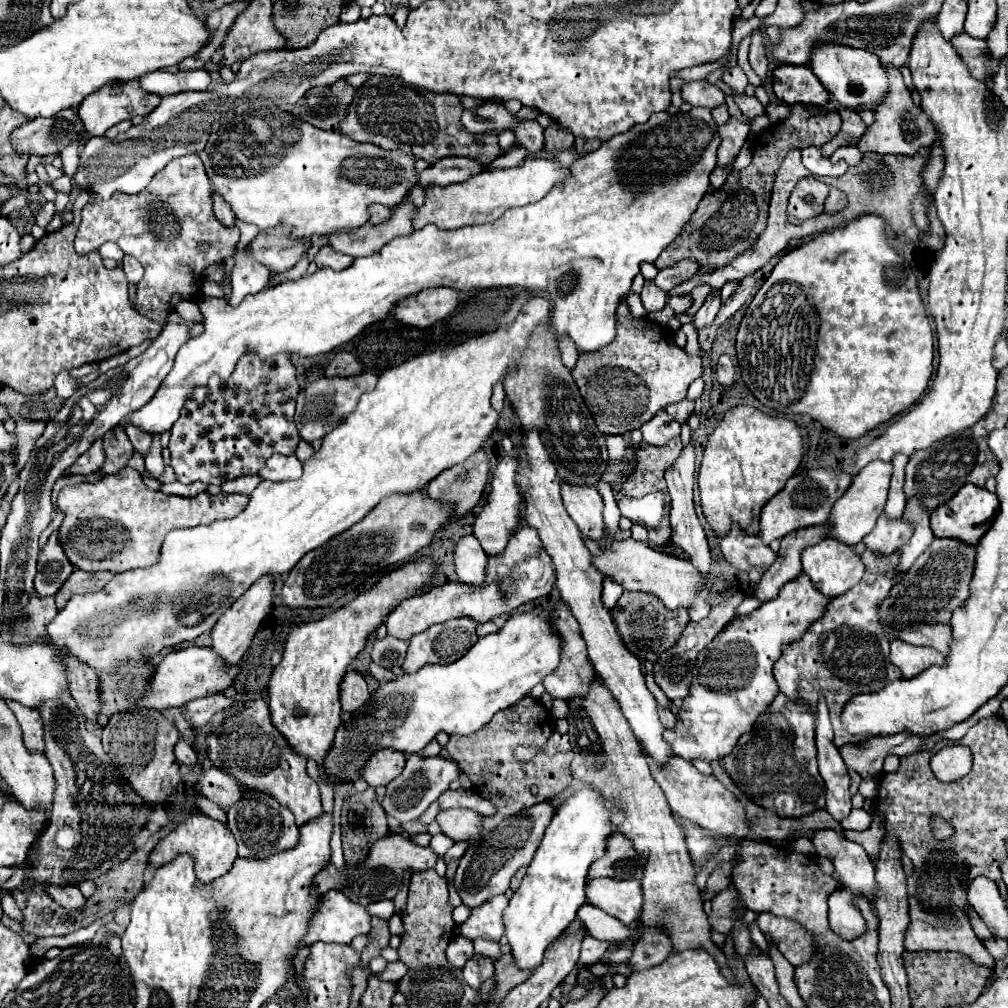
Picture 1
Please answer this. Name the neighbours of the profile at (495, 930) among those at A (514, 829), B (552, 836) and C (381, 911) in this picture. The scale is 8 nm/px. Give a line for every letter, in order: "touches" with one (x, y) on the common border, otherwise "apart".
A: touches (487, 900)
B: touches (502, 918)
C: apart

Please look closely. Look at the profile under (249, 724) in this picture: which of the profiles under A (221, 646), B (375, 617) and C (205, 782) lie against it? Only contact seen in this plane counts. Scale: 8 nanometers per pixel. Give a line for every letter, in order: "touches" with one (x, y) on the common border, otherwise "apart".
A: apart
B: touches (280, 732)
C: touches (231, 776)

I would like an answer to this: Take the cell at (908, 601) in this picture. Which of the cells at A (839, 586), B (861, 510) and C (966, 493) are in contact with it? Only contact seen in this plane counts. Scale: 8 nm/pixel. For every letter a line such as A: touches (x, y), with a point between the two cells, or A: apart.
A: apart
B: apart
C: touches (956, 539)

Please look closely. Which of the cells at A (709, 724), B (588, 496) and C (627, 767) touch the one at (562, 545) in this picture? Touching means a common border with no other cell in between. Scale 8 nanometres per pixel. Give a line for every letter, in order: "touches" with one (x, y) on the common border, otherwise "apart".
A: touches (667, 742)
B: touches (567, 511)
C: touches (620, 710)

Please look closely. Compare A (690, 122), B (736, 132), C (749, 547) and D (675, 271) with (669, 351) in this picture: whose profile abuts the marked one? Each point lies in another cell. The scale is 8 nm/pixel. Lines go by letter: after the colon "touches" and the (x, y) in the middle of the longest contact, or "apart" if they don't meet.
A: touches (615, 331)
B: apart
C: apart
D: apart

